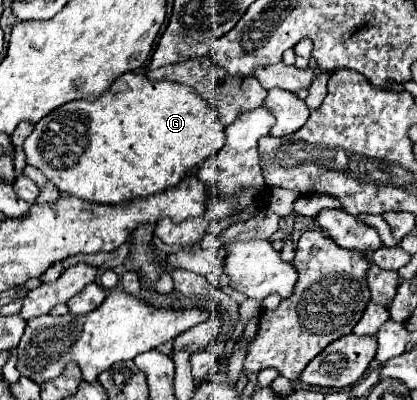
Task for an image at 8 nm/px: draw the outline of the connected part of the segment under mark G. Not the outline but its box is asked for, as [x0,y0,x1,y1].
[24,72,226,204]

